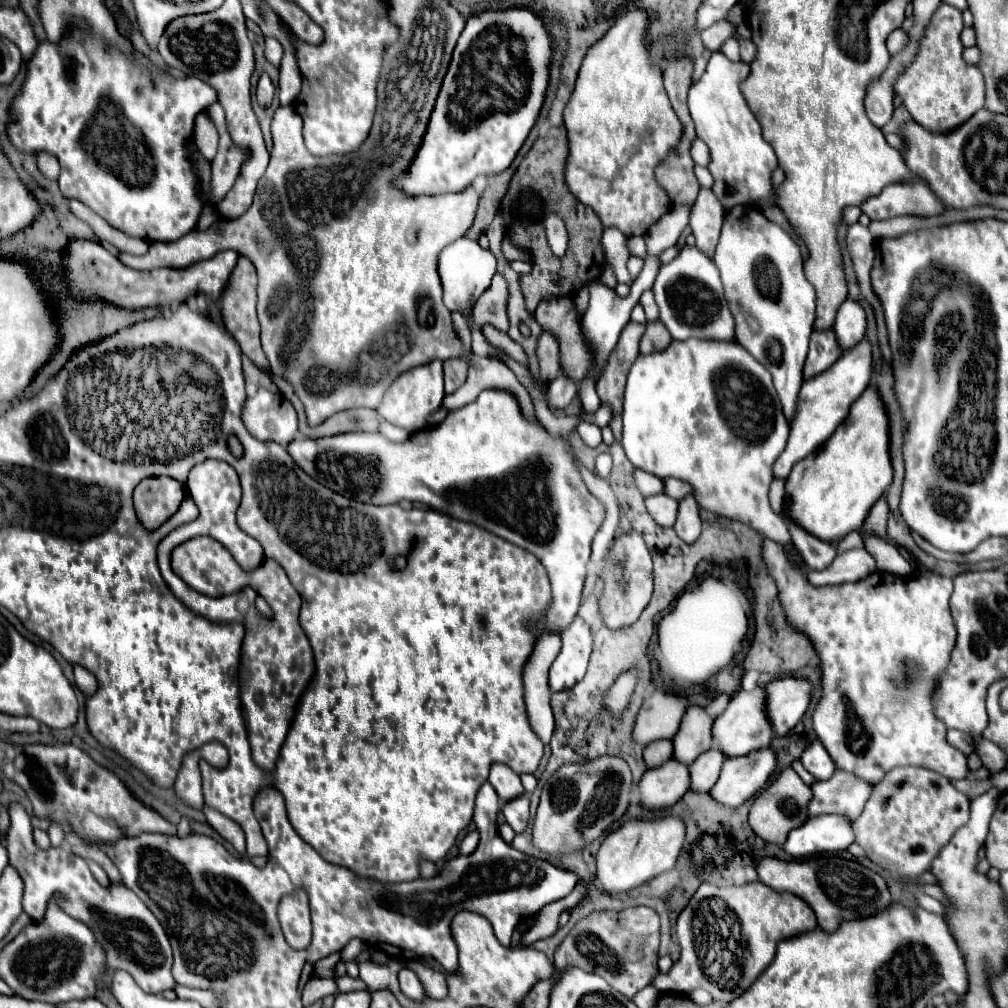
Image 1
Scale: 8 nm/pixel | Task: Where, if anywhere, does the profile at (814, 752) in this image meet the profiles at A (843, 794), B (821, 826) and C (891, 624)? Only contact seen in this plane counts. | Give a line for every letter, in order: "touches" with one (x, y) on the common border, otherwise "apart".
A: touches (827, 779)
B: apart
C: touches (827, 751)

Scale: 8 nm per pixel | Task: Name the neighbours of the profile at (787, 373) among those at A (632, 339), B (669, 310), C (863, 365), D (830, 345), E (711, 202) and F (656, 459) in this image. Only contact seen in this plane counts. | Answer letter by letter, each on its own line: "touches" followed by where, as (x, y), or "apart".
A: apart
B: touches (720, 280)
C: touches (797, 402)
D: touches (806, 356)
E: touches (719, 235)
F: touches (771, 377)

